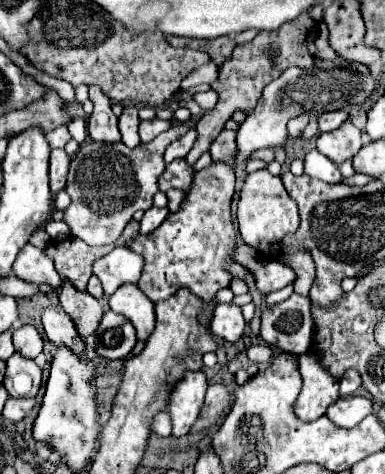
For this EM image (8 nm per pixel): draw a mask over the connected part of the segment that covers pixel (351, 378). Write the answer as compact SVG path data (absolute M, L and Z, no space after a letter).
M348 369L348 373L344 373L342 381L340 381L340 393L342 397L348 397L348 395L354 395L362 385L362 379L360 379L360 373L356 369Z

